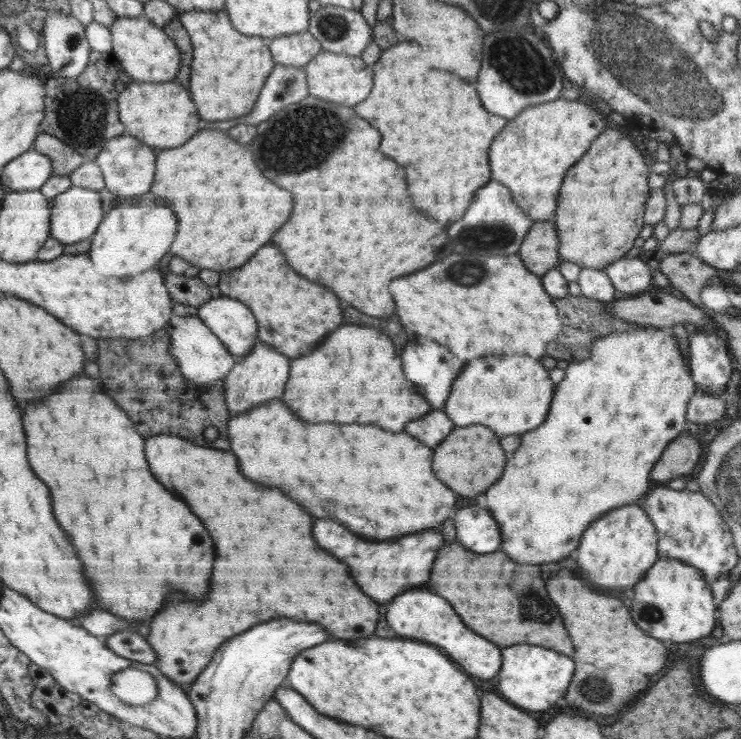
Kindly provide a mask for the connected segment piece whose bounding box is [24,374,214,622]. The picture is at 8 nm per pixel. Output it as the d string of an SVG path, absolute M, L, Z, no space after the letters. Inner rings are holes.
M80 374L80 378L64 382L52 398L44 398L38 406L32 404L24 408L28 452L68 452L30 454L28 458L32 458L32 470L40 472L40 478L52 486L52 498L56 498L56 518L60 518L60 526L68 530L76 550L80 550L80 558L84 558L84 574L88 578L110 578L92 580L98 582L92 584L98 596L98 606L134 622L152 620L172 590L182 590L196 600L208 592L214 544L190 508L182 500L172 498L172 494L168 494L168 490L154 480L144 458L144 438L140 438L134 430L126 411L116 405L110 395L100 394L99 385L98 388L95 386L94 379ZM46 442L52 444L52 450L46 450Z

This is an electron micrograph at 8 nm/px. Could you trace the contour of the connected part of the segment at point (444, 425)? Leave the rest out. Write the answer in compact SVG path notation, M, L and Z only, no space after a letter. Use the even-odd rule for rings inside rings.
M434 410L420 420L408 422L404 430L422 444L436 448L454 430L454 424L448 420L448 416L442 410Z

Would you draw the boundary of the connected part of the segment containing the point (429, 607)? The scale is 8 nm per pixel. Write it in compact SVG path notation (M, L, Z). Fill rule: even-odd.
M410 589L392 599L388 606L388 624L392 630L396 630L400 636L408 636L426 644L436 644L446 650L446 654L462 666L464 672L474 674L478 678L492 678L500 670L502 662L502 650L482 638L480 634L472 632L464 626L460 616L454 612L448 600L442 600L438 594L432 591Z

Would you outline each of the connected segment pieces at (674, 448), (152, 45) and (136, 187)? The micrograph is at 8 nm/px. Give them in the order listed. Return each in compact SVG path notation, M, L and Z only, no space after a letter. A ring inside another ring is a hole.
M685 431L666 446L650 472L650 478L666 484L680 476L687 476L696 466L700 452L700 442Z
M120 17L109 26L112 53L120 61L122 68L133 81L161 83L172 81L180 70L180 49L165 34L162 28L154 25L148 18Z
M120 135L106 142L95 156L102 171L105 187L119 198L143 195L149 192L155 176L156 154L152 147L132 135Z

